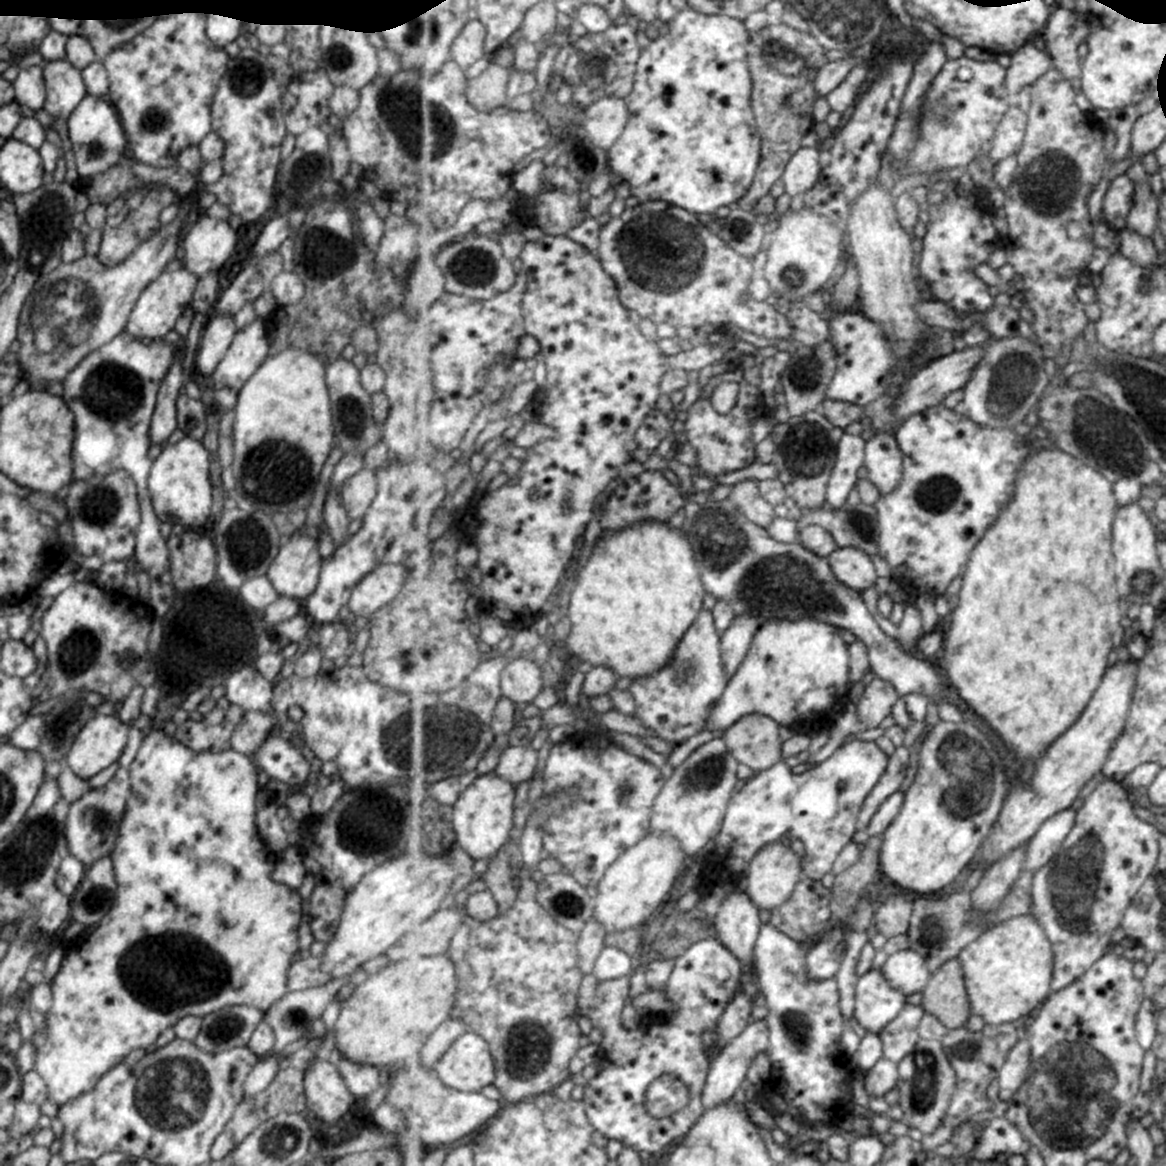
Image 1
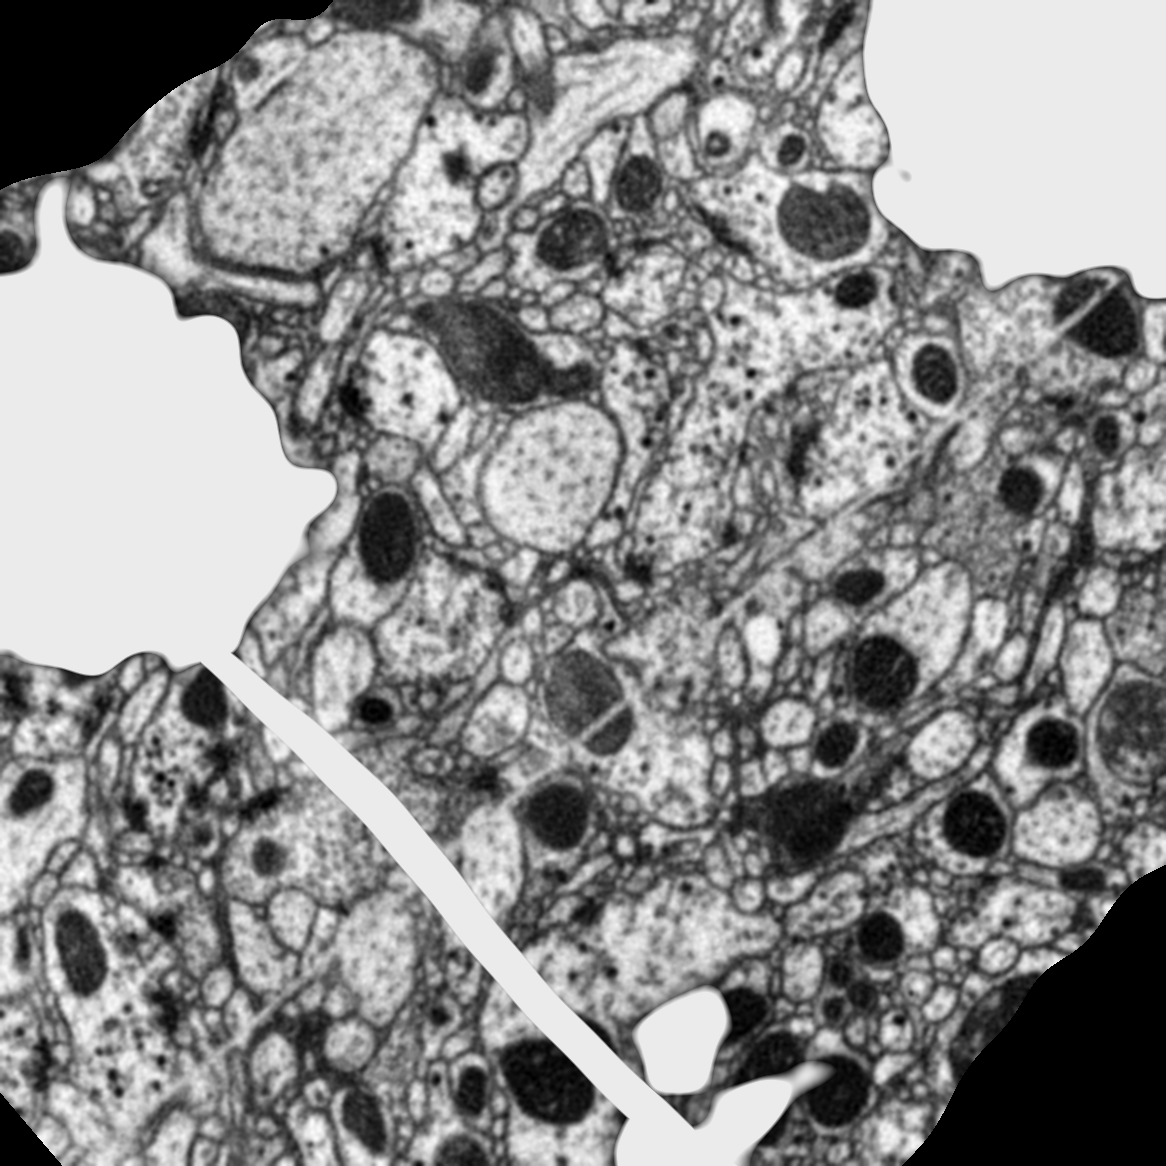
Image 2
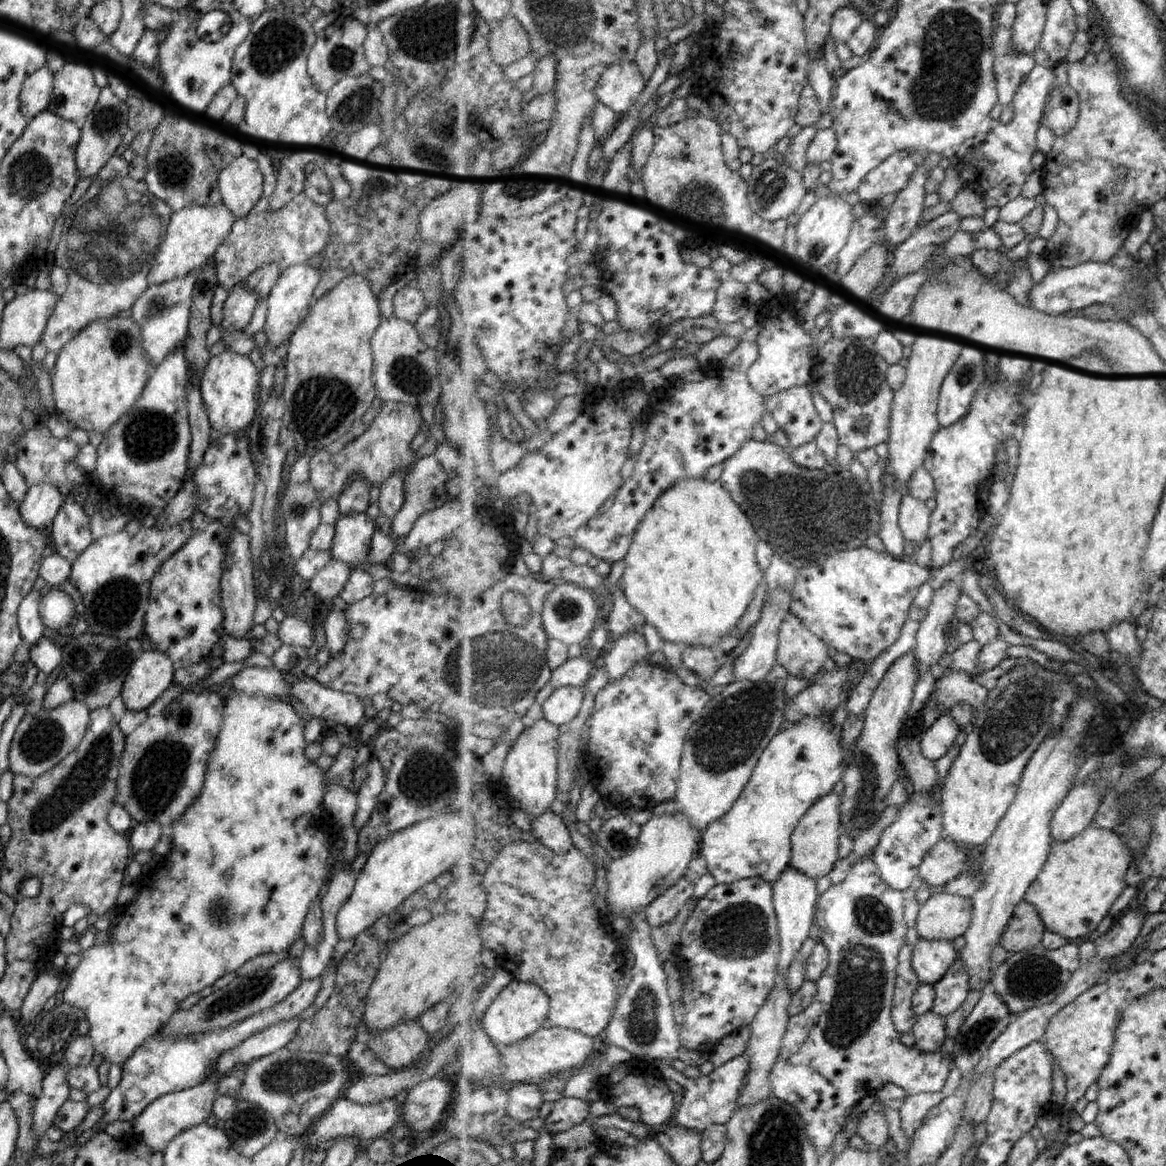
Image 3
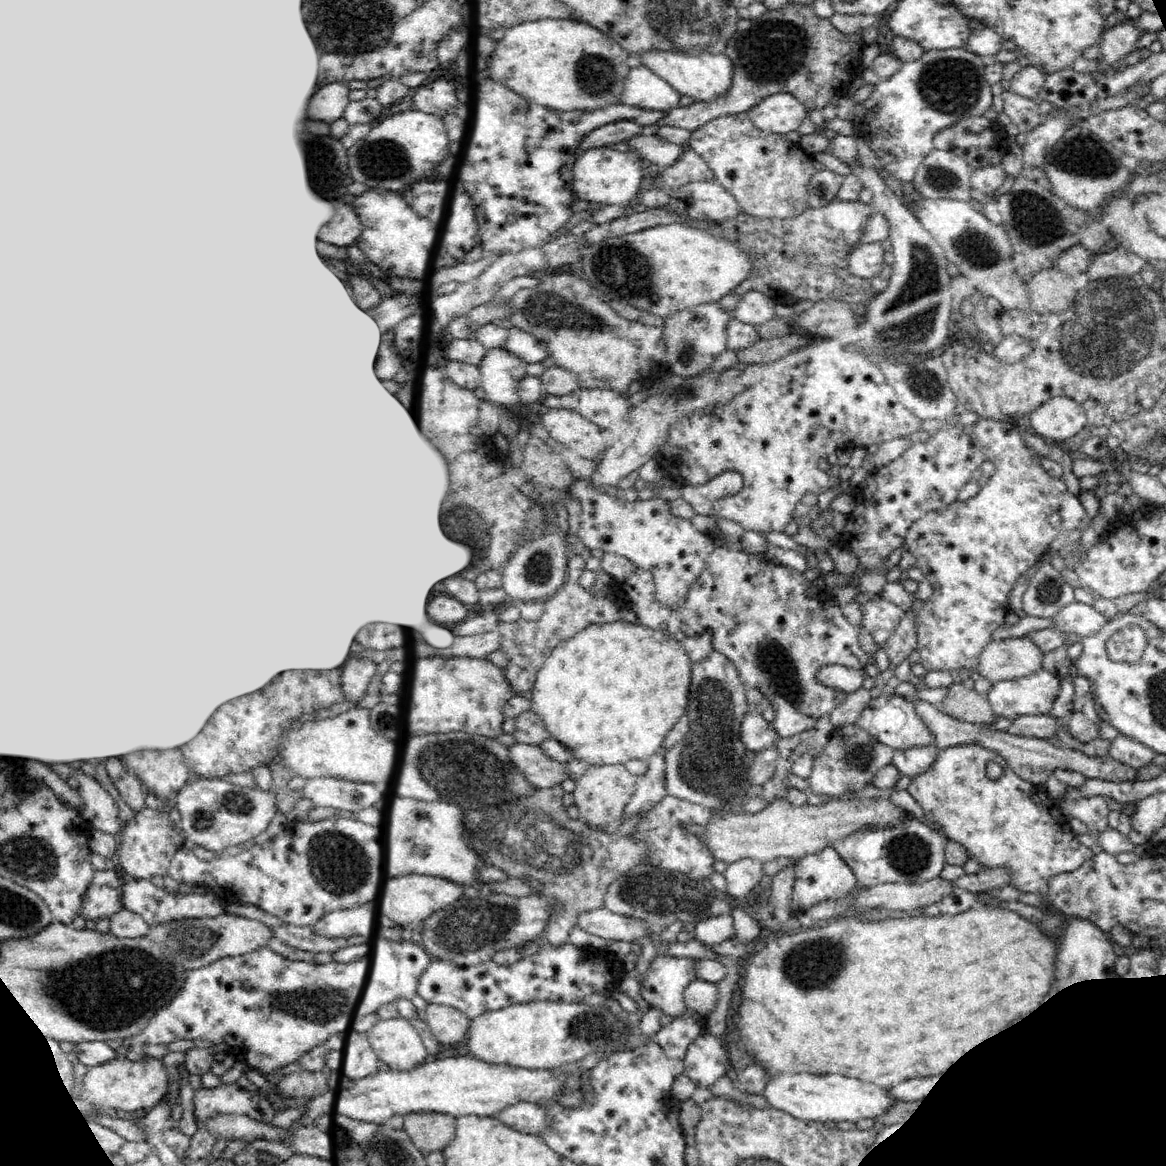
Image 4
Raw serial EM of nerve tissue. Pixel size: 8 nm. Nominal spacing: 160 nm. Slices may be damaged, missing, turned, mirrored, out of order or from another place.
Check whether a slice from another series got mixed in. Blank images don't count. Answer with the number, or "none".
none

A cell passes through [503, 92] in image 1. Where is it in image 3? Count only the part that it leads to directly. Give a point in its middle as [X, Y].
[510, 42]

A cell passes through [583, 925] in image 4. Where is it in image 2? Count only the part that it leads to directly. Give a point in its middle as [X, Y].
[337, 315]

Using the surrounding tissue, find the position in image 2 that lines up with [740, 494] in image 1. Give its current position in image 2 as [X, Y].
[584, 316]

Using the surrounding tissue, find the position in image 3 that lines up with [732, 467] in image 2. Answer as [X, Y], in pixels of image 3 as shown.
[576, 402]

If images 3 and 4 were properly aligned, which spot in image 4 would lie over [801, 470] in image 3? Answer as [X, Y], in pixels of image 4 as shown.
[751, 739]

